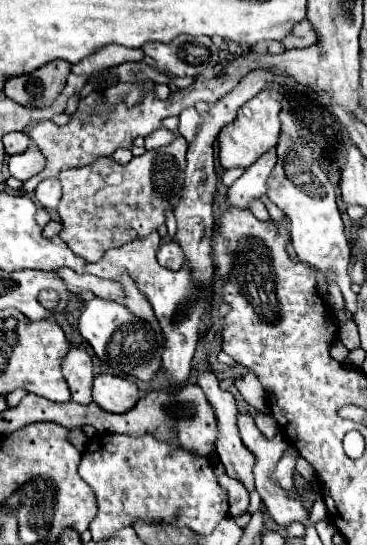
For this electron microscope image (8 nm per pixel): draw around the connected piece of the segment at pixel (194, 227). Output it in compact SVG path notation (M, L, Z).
M257 69L244 76L239 84L228 94L226 94L217 104L211 106L211 110L203 116L201 128L191 142L187 150L187 168L185 168L185 184L181 190L181 200L179 206L175 206L175 218L177 218L177 236L175 240L179 246L185 250L185 260L193 266L195 270L195 282L199 286L211 288L213 284L213 250L211 250L211 238L213 238L213 198L217 192L217 176L213 170L213 142L219 134L219 130L233 122L237 116L237 110L256 96L262 89L273 80L273 72Z

